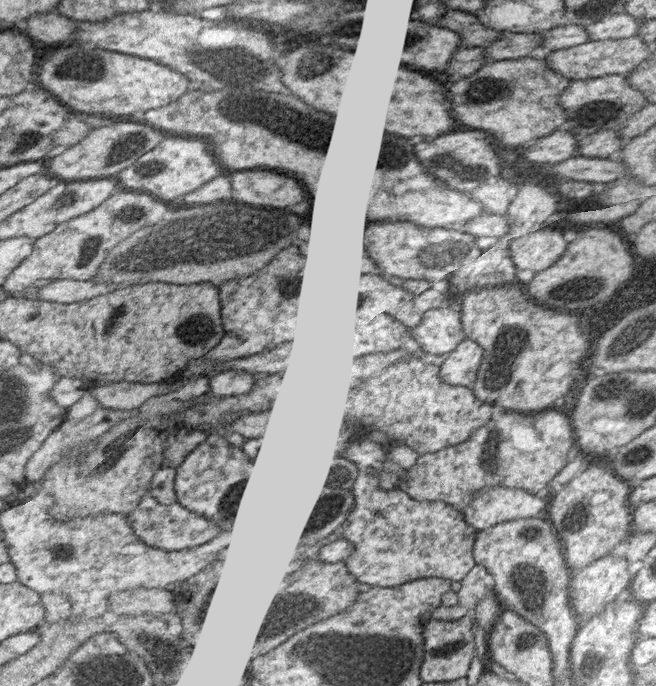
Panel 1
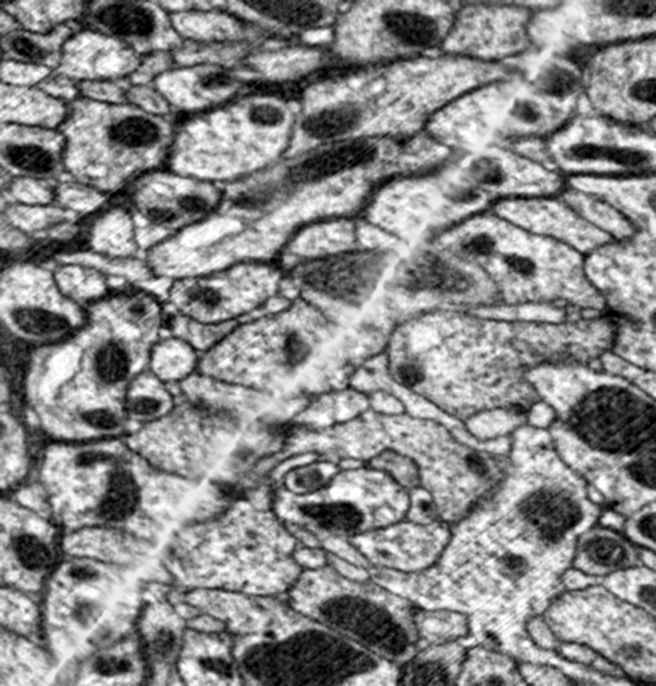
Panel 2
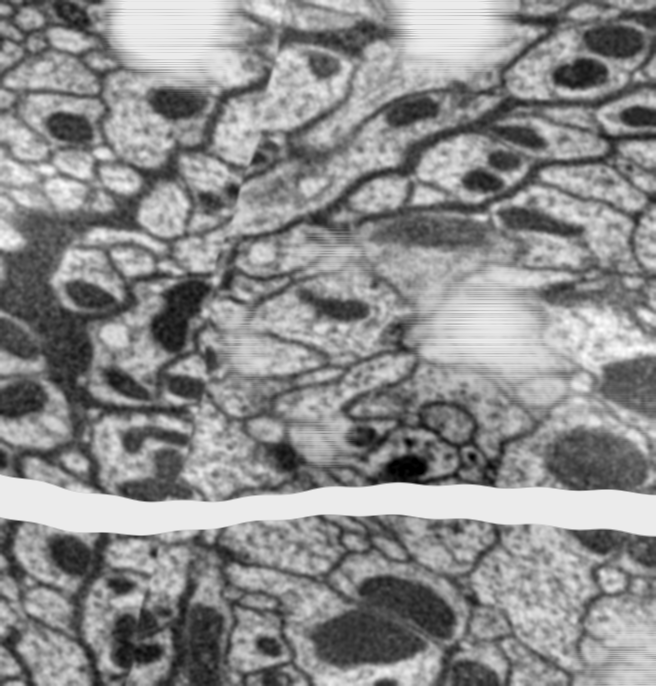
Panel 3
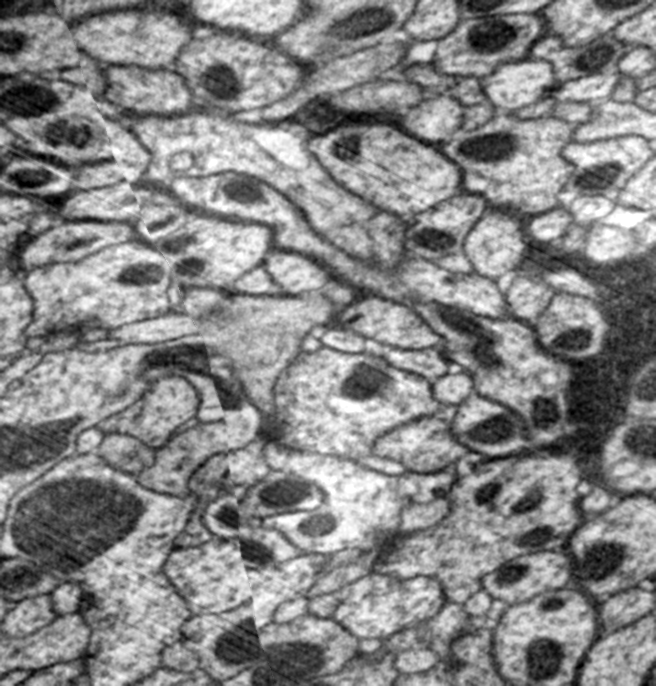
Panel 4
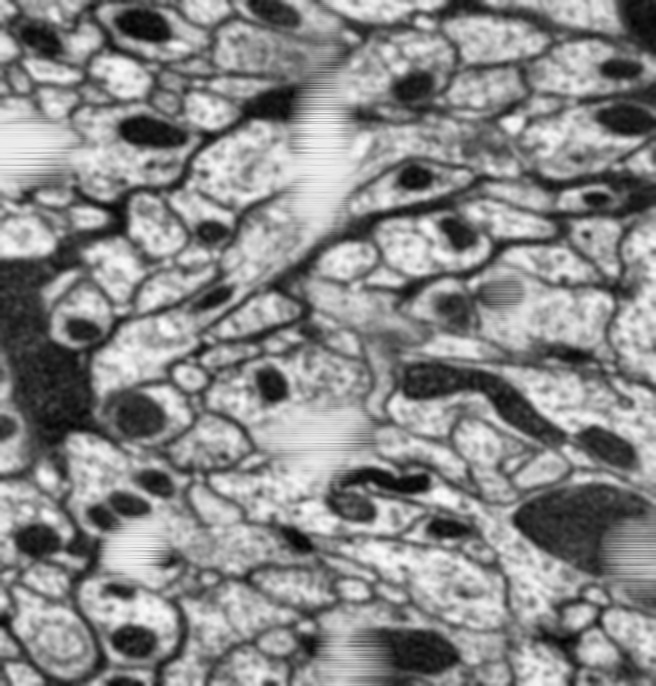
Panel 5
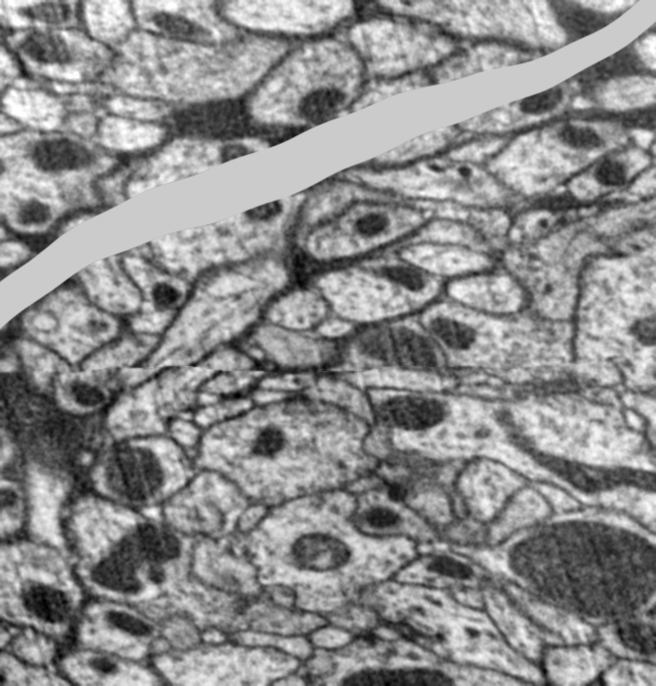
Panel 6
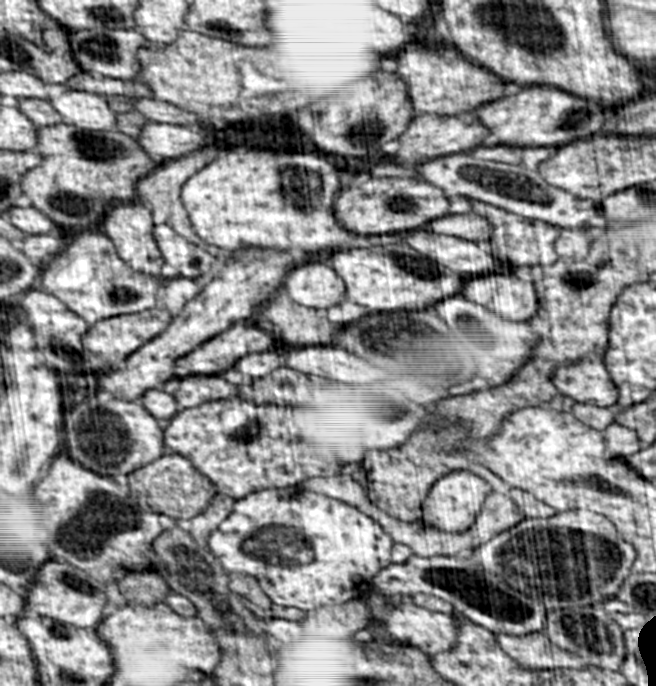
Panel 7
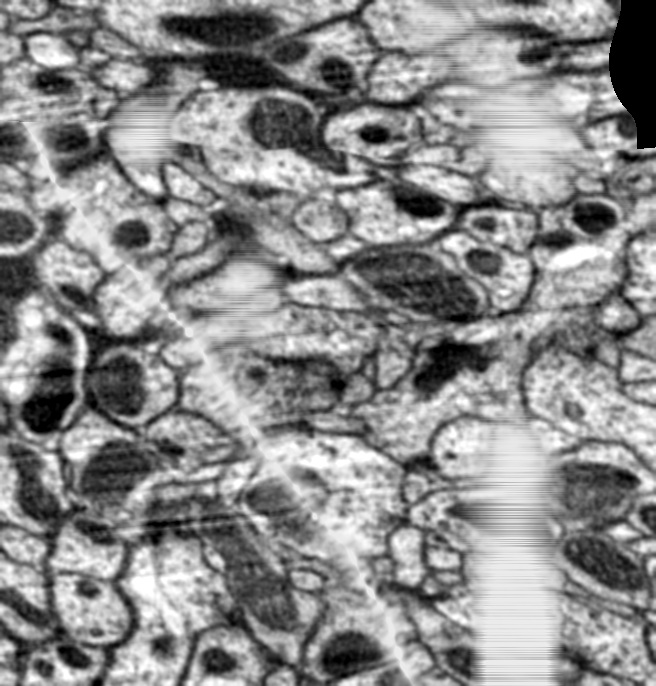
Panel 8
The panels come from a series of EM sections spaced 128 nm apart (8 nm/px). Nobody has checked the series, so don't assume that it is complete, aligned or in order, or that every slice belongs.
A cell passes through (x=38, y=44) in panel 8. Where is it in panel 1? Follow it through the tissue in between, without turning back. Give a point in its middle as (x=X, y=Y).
(x=528, y=8)

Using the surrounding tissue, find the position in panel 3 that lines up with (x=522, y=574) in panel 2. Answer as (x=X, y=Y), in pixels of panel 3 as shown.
(x=563, y=571)

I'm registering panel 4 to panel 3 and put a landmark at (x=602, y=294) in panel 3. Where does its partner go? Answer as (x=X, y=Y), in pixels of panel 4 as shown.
(x=65, y=351)

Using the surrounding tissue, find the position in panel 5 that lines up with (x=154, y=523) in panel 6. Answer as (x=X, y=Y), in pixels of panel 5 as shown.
(x=149, y=466)

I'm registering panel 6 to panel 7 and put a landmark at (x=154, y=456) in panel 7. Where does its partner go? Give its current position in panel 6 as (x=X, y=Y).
(x=184, y=485)

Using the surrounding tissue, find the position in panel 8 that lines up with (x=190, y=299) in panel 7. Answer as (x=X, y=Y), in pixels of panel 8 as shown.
(x=196, y=233)

